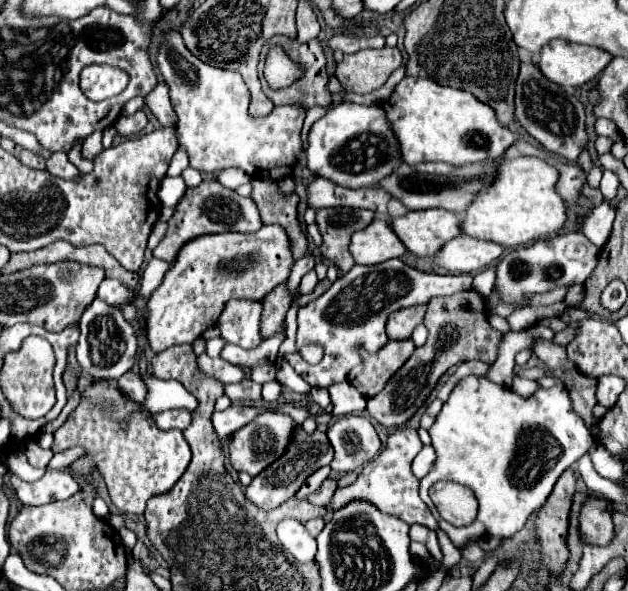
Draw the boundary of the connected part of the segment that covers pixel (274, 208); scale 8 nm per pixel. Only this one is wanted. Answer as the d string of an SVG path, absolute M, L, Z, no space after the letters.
M251 179L251 199L257 203L261 221L281 225L289 235L289 245L293 253L293 261L301 259L307 253L307 237L303 235L297 221L297 203L299 197L295 193L283 195L275 181Z

